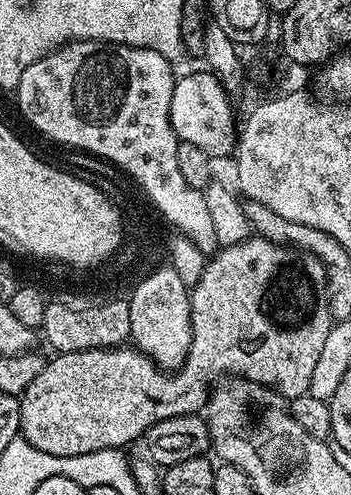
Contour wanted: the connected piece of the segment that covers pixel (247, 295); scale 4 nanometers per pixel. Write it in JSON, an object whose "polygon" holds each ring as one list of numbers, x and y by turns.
{"polygon":[[253,235,247,237,242,243,223,246,219,251,207,258,202,275,198,283,191,286,192,299,192,342,186,359,180,364,179,369,169,371,161,369,150,358,135,347,117,347,114,349,91,349,90,351,74,351,73,353,56,353,52,358,45,360,41,373,26,387,20,398,20,433,38,451,47,451,50,455,86,455,90,451,102,451,103,449,124,449,131,441,143,438,154,427,154,423,162,423,162,419,174,419,178,415,190,415,200,413,207,406,210,390,221,379,245,377,247,381,253,381,259,385,270,387,275,393,279,393,285,399,300,397,308,392,310,378,314,375,314,366,318,363,318,355,326,344,326,335,330,335,334,324,332,312,328,306,328,276,322,267,320,260,309,253,302,253,293,249,290,245,279,245,266,238]]}

